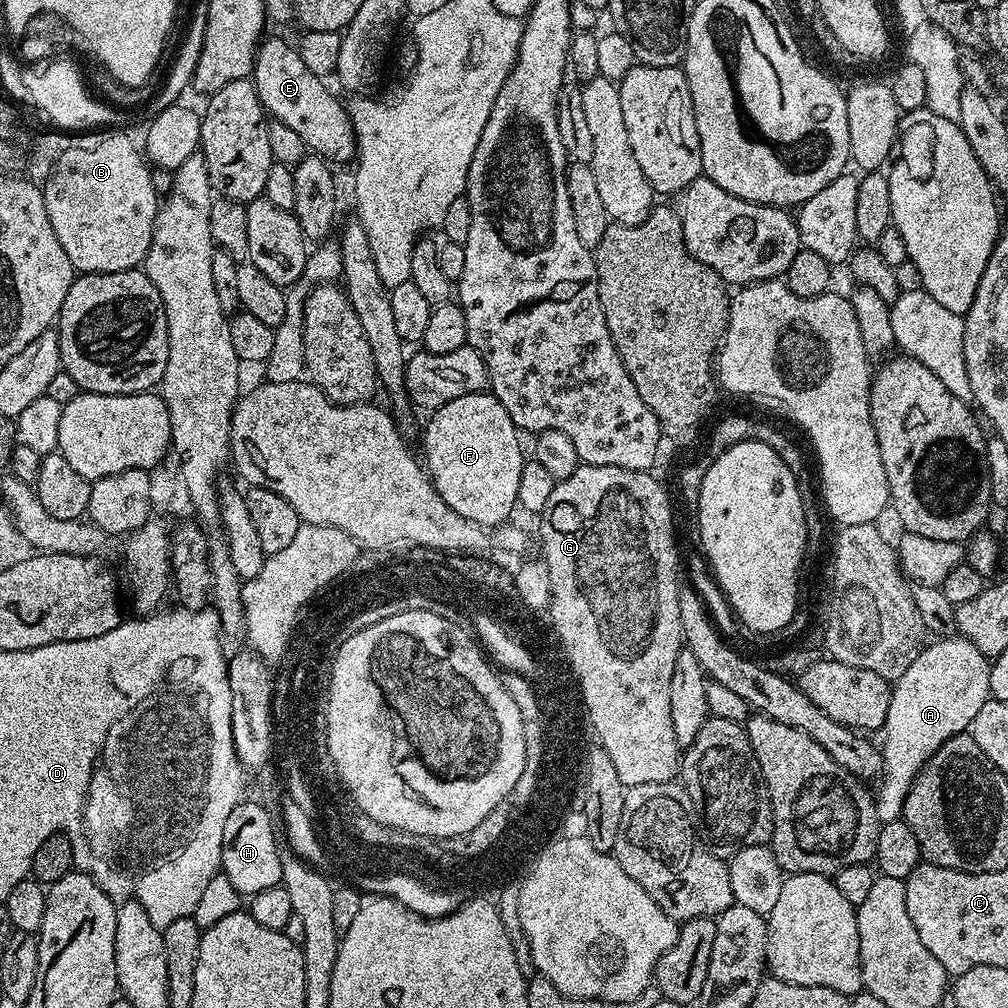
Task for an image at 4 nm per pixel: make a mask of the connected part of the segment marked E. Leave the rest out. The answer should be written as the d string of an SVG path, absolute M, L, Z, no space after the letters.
M269 35L256 49L256 65L252 67L251 81L258 90L260 104L271 119L282 122L302 138L309 153L319 154L333 165L339 166L356 154L356 135L348 117L348 109L327 88L319 76L310 74L302 62L299 47L287 44Z

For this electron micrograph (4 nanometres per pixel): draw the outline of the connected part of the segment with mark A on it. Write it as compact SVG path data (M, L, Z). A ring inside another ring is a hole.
M953 634L933 639L910 662L906 674L891 685L889 710L882 727L884 741L878 744L884 766L878 777L880 789L874 792L876 817L881 824L901 819L904 799L914 778L938 746L971 729L978 710L990 699L989 665L989 657L979 652L975 639Z

